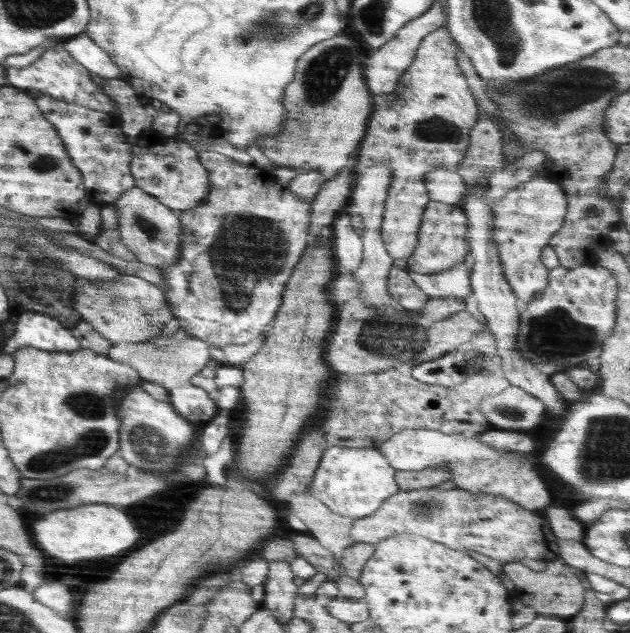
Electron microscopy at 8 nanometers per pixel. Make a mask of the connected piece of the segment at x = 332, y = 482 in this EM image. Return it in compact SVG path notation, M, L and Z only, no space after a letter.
M328 447L315 470L311 495L341 516L353 520L364 518L375 513L385 499L393 497L400 490L395 482L395 471L375 448Z

